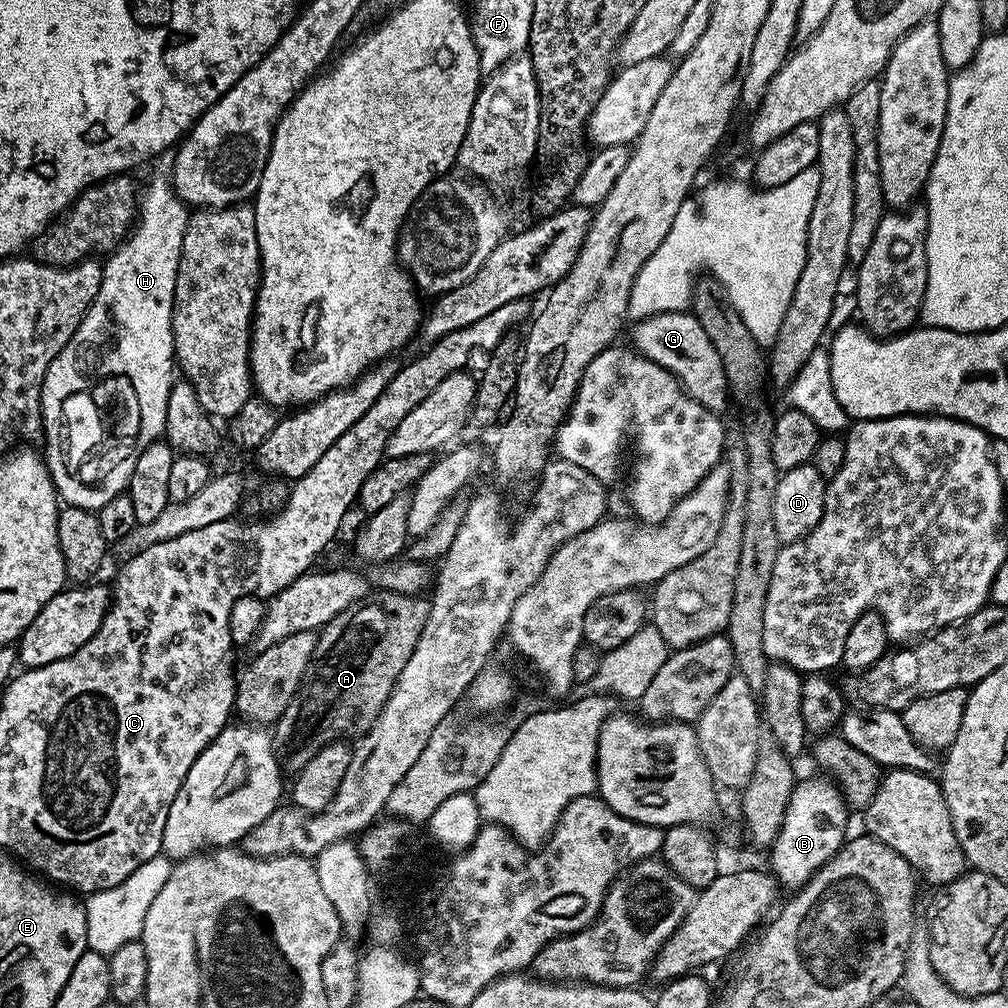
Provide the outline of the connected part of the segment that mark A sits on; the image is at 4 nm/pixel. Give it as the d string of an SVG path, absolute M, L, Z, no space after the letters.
M386 591L379 595L365 599L354 608L347 608L319 629L314 654L302 674L302 682L271 733L276 758L285 773L300 772L302 766L306 766L306 762L310 762L310 758L330 742L366 735L380 717L380 711L386 706L406 662L410 662L410 654L414 654L414 646L418 646L422 626L426 626L431 603L423 595L407 596Z

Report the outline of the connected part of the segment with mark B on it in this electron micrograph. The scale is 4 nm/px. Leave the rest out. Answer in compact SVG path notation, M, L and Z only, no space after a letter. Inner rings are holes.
M801 779L792 789L780 833L770 849L770 871L783 887L785 884L786 887L792 888L788 890L803 888L805 882L844 845L849 835L850 809L844 803L839 788L831 779L819 779Z

